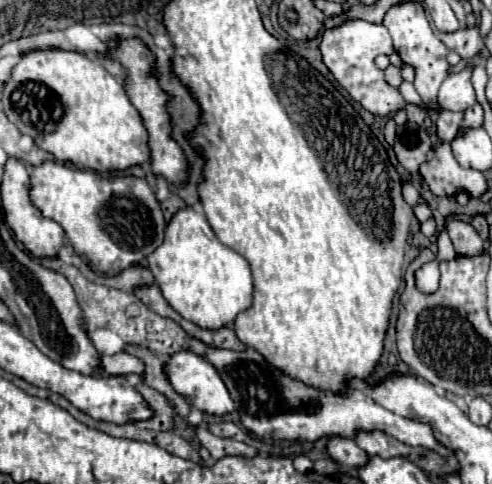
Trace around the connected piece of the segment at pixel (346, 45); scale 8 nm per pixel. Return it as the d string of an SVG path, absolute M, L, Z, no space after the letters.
M359 18L359 20L347 20L337 28L325 28L321 32L319 50L321 50L325 66L335 76L335 80L351 94L353 100L357 100L375 118L387 118L407 106L399 88L387 84L383 70L377 68L375 64L375 58L379 54L393 52L391 36L383 24L371 24Z

